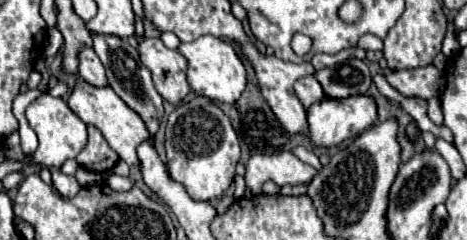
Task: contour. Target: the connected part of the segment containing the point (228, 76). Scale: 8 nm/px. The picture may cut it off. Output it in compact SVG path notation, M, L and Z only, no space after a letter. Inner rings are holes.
M203 35L191 43L181 43L179 53L187 59L187 83L197 95L211 99L213 103L235 103L239 99L247 83L247 73L235 49L227 41Z

